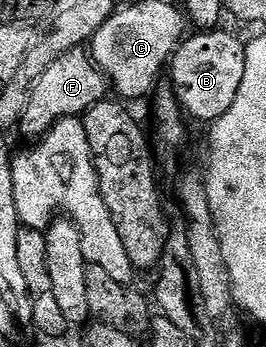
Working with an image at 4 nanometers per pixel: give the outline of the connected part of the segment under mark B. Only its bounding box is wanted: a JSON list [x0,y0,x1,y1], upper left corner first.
[169,30,246,124]

